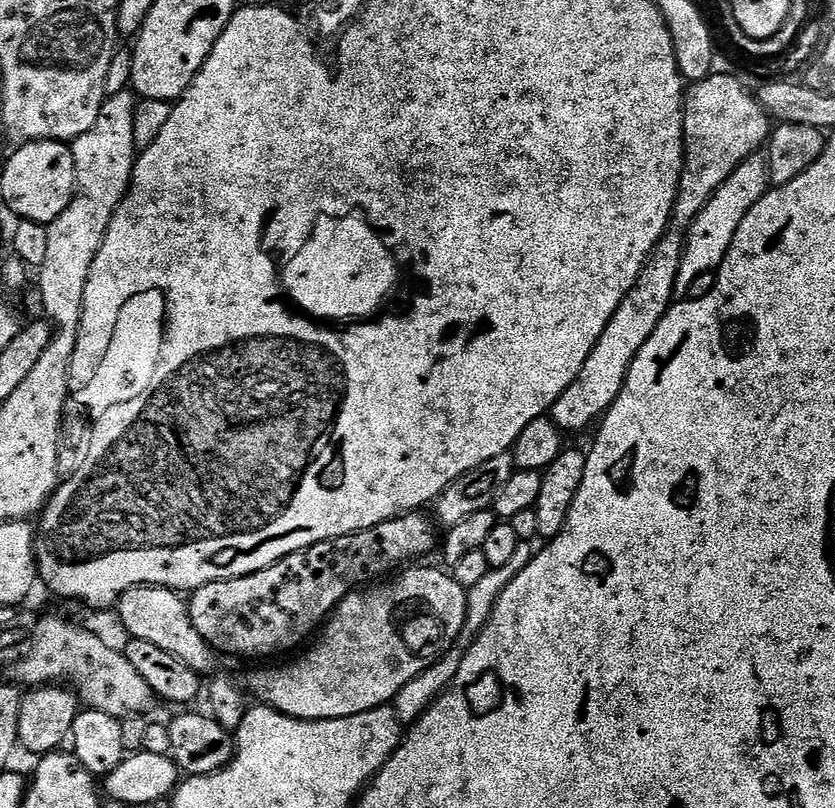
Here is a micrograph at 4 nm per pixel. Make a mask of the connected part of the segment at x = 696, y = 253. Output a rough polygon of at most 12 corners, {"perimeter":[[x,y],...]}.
{"perimeter":[[754,154],[722,182],[688,227],[677,298],[715,272],[768,193]]}

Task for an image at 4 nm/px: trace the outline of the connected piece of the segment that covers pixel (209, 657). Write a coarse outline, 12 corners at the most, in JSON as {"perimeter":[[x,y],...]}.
{"perimeter":[[132,587],[116,611],[133,639],[201,676],[215,649],[175,589]]}

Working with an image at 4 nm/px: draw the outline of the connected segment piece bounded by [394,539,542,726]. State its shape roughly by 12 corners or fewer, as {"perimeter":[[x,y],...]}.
{"perimeter":[[522,540],[506,566],[489,568],[467,589],[460,636],[445,656],[406,682],[395,698],[411,726],[447,690],[502,590],[542,544]]}

